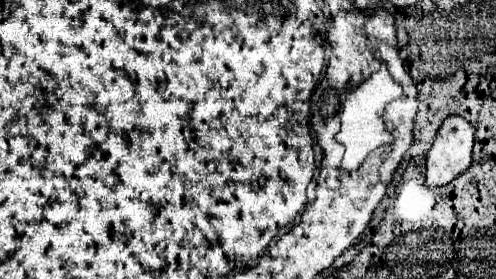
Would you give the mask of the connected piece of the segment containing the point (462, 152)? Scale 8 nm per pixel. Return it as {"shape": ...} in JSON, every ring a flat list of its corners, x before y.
{"shape":[[449,116,427,154,427,180,429,188,445,186,471,166,471,152,475,142,475,126,461,116]]}

